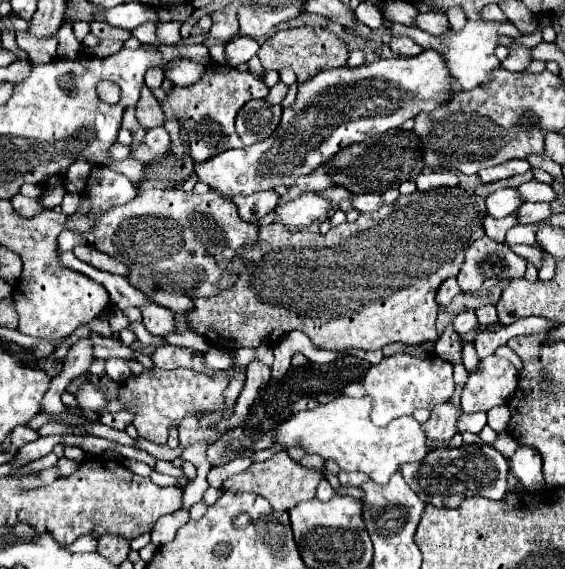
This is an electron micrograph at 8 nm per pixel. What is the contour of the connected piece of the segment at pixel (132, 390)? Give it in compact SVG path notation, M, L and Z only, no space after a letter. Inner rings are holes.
M145 369L139 377L129 377L129 381L119 389L119 401L125 405L125 409L135 411L133 425L137 427L139 435L153 443L165 443L169 437L169 427L179 425L179 421L185 417L185 413L221 413L223 411L223 391L229 383L227 371L219 373L217 377L209 377L197 371L189 369Z

